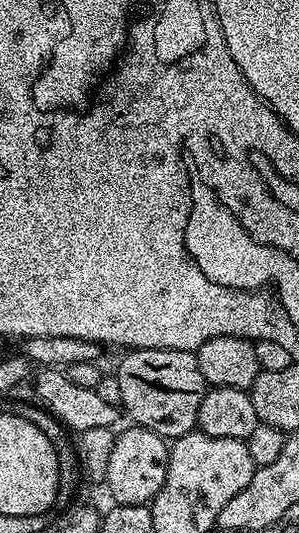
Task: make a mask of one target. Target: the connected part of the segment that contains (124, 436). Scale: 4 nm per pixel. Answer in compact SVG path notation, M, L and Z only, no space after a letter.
M130 424L129 429L120 430L115 439L115 447L111 450L111 463L107 466L104 484L109 485L109 493L118 505L149 505L167 479L167 463L169 462L169 445L166 438L155 431L144 429L142 425Z

